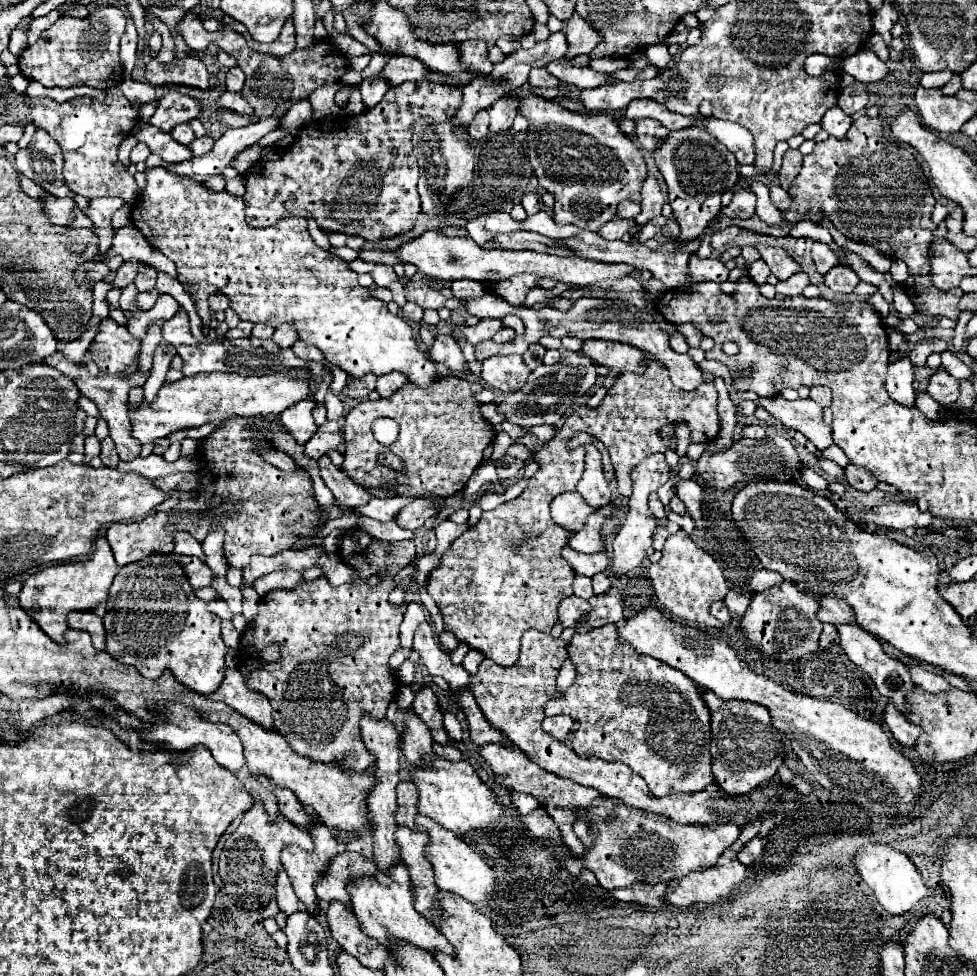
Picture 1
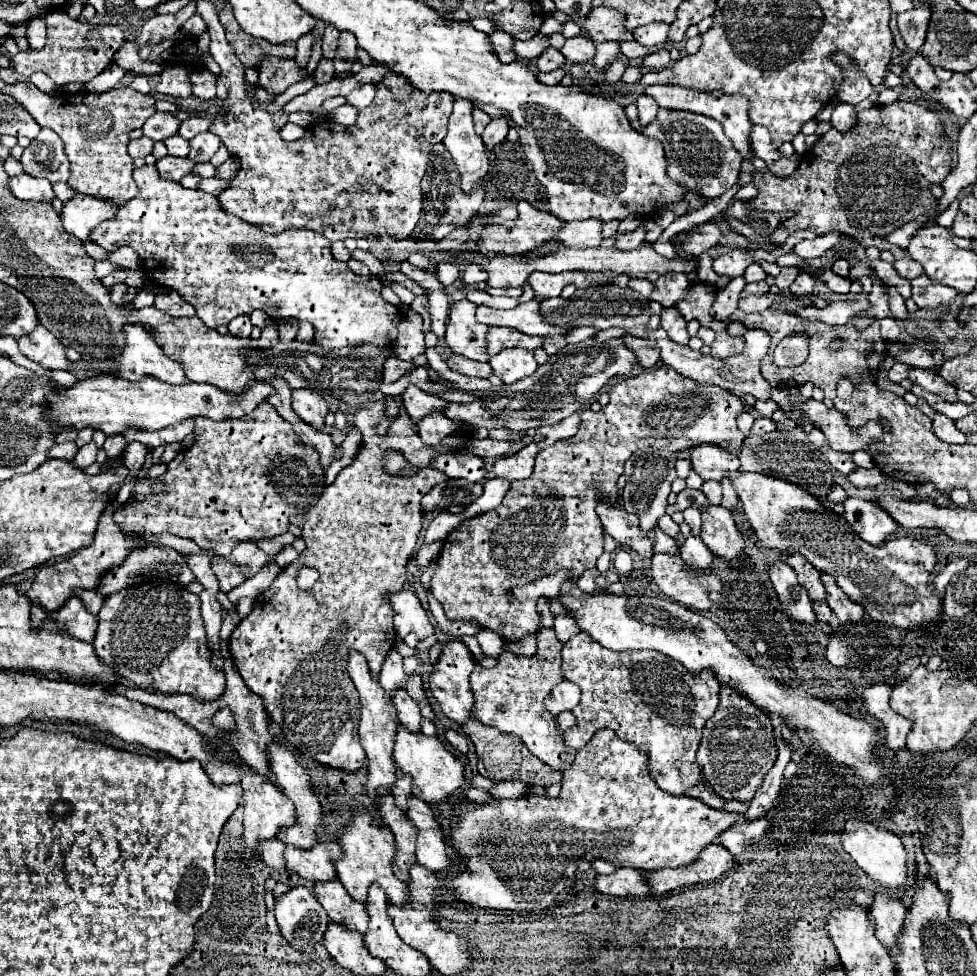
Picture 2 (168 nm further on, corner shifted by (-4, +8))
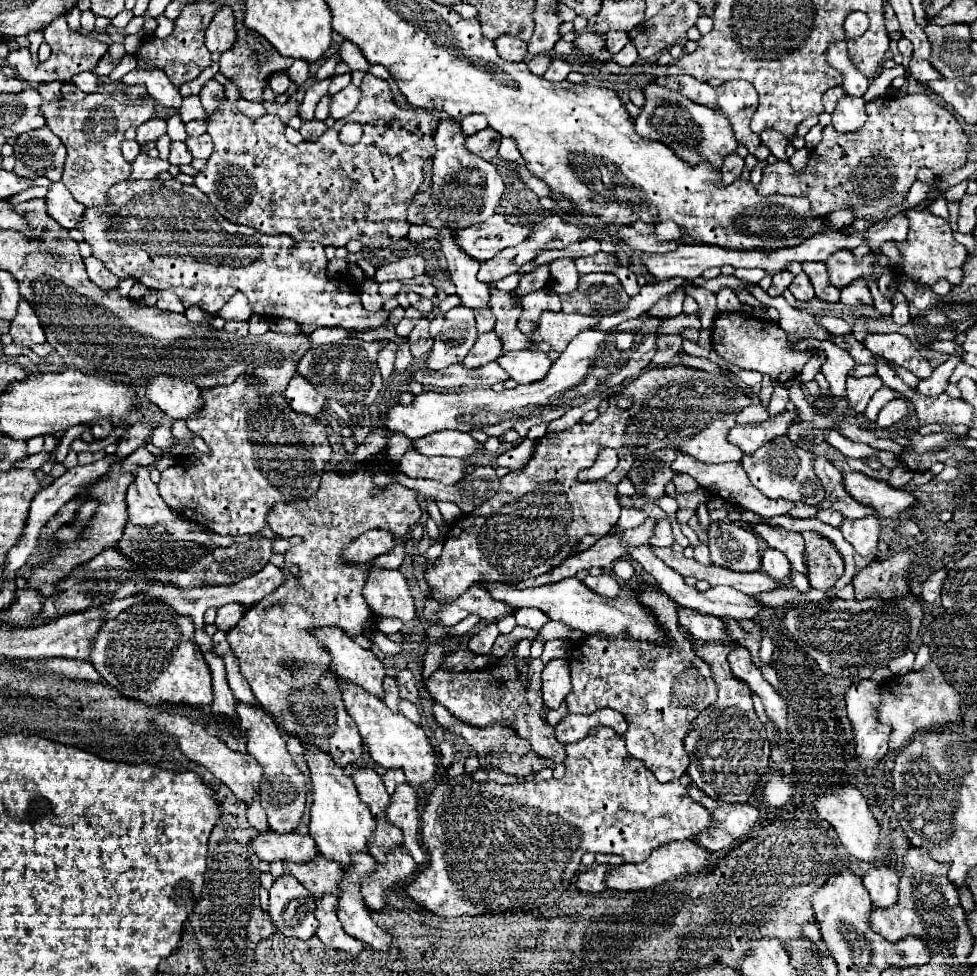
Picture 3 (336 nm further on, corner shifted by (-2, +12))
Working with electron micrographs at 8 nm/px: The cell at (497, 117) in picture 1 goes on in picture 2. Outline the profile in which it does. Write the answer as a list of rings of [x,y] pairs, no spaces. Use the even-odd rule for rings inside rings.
[[[498,118],[486,126],[486,130],[482,132],[482,142],[488,150],[494,150],[498,144],[502,144],[506,140],[506,134],[508,134],[508,120]]]

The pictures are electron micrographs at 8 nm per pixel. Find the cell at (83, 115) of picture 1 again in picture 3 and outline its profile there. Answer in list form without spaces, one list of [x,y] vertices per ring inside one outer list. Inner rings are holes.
[[[96,92],[88,94],[80,102],[42,102],[40,110],[46,120],[46,126],[62,140],[68,150],[62,182],[66,184],[74,200],[90,208],[100,208],[106,214],[114,214],[116,206],[108,202],[108,190],[114,184],[126,180],[132,168],[132,164],[122,156],[120,150],[124,132],[130,126],[140,126],[142,122],[154,118],[158,114],[156,102],[152,98],[144,98],[136,100],[134,104],[126,104],[116,100],[112,94]]]

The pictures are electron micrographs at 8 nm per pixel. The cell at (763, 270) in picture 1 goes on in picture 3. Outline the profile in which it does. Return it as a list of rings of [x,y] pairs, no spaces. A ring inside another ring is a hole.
[[[802,262],[802,270],[810,276],[810,282],[812,282],[818,298],[828,300],[828,302],[840,300],[840,290],[836,286],[832,286],[828,272],[826,272],[826,264],[822,264],[822,262]]]

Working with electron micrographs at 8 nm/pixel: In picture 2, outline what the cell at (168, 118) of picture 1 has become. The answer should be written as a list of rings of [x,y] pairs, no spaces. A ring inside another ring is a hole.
[[[154,112],[142,126],[142,132],[146,138],[150,138],[152,142],[162,142],[164,138],[170,138],[178,132],[180,120],[172,114],[166,112]]]

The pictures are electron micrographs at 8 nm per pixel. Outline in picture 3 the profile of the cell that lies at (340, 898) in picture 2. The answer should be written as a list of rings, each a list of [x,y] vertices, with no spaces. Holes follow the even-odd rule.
[[[318,856],[314,864],[294,864],[294,862],[286,862],[290,874],[302,882],[306,886],[306,890],[320,900],[326,894],[332,896],[340,896],[340,882],[344,878],[344,870],[342,866],[338,866],[338,862],[326,862],[326,858]]]

